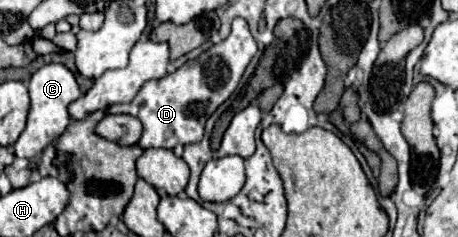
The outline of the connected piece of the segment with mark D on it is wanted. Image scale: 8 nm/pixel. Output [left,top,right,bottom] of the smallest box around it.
[105,18,257,148]

